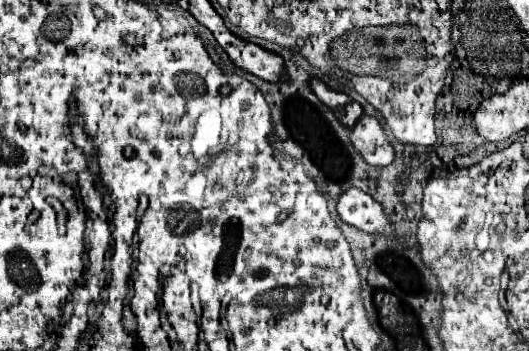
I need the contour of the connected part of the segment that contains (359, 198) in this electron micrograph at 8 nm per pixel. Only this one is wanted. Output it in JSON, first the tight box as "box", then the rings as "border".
{"box":[336,189,394,237],"border":[[[348,189],[340,193],[336,211],[342,221],[346,221],[348,225],[354,225],[360,231],[382,233],[388,237],[394,235],[394,229],[386,219],[382,207],[368,193],[360,189]]]}

